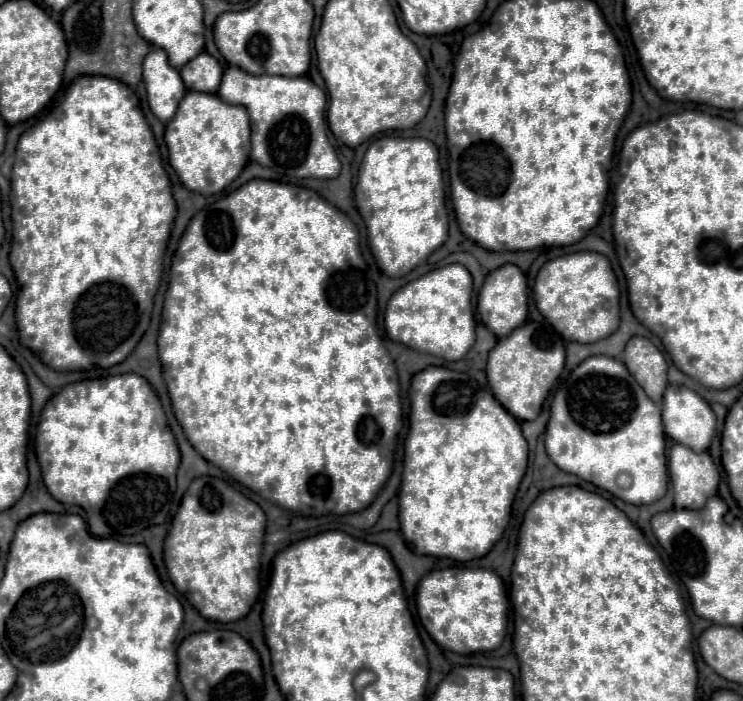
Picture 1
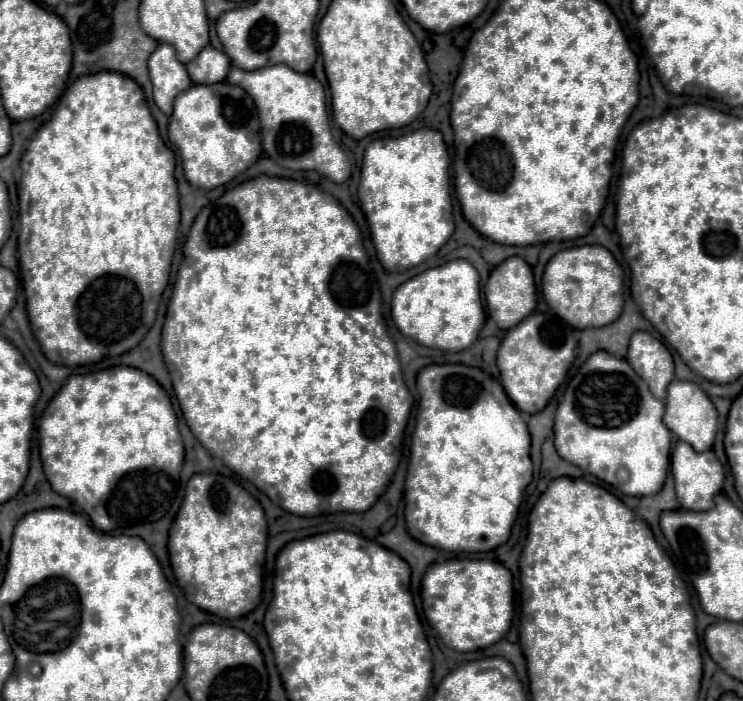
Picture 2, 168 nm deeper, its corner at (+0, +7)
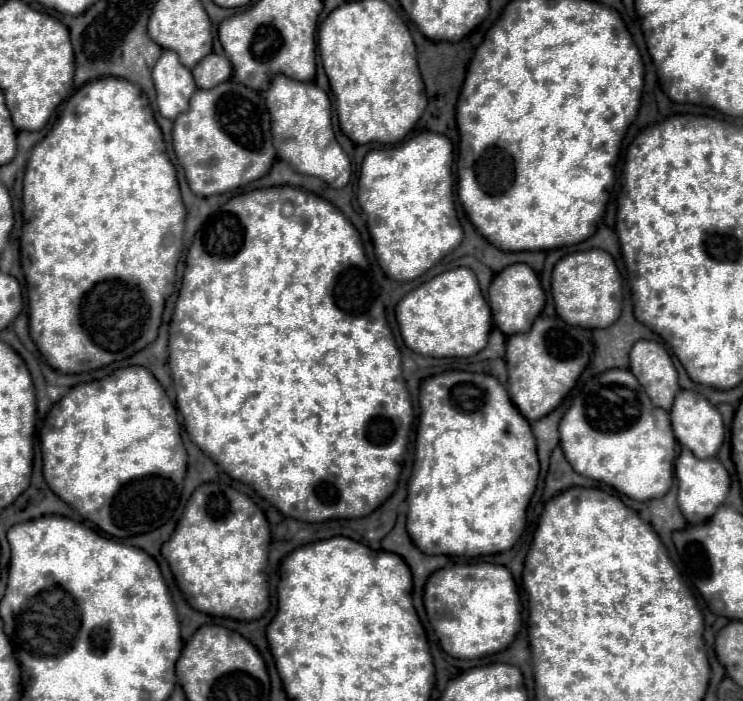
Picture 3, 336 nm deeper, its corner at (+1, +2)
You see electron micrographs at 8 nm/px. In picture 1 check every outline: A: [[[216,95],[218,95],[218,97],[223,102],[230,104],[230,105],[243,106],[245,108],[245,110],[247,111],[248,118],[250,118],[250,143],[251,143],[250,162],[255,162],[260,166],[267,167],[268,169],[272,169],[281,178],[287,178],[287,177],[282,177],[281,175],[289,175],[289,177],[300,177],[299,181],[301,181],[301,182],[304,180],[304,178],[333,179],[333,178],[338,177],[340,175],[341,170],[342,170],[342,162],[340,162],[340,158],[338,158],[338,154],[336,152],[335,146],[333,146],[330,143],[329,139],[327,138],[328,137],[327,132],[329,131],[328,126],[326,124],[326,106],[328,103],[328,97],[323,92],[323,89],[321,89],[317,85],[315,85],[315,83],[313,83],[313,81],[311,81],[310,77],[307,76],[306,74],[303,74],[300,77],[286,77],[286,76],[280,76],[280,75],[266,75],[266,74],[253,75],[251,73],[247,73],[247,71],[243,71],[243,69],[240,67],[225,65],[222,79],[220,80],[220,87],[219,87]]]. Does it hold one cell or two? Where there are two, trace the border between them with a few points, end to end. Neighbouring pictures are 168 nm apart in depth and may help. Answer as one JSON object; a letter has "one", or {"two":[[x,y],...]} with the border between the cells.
{"A":"one"}

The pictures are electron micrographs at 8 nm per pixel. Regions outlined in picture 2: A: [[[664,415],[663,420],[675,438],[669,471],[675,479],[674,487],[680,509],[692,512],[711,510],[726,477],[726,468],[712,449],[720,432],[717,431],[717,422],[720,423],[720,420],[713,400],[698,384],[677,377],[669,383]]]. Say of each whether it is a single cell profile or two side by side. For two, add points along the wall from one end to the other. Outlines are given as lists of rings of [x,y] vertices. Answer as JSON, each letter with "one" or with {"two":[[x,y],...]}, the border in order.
{"A":{"two":[[675,440],[686,441],[696,451],[711,449]]}}

